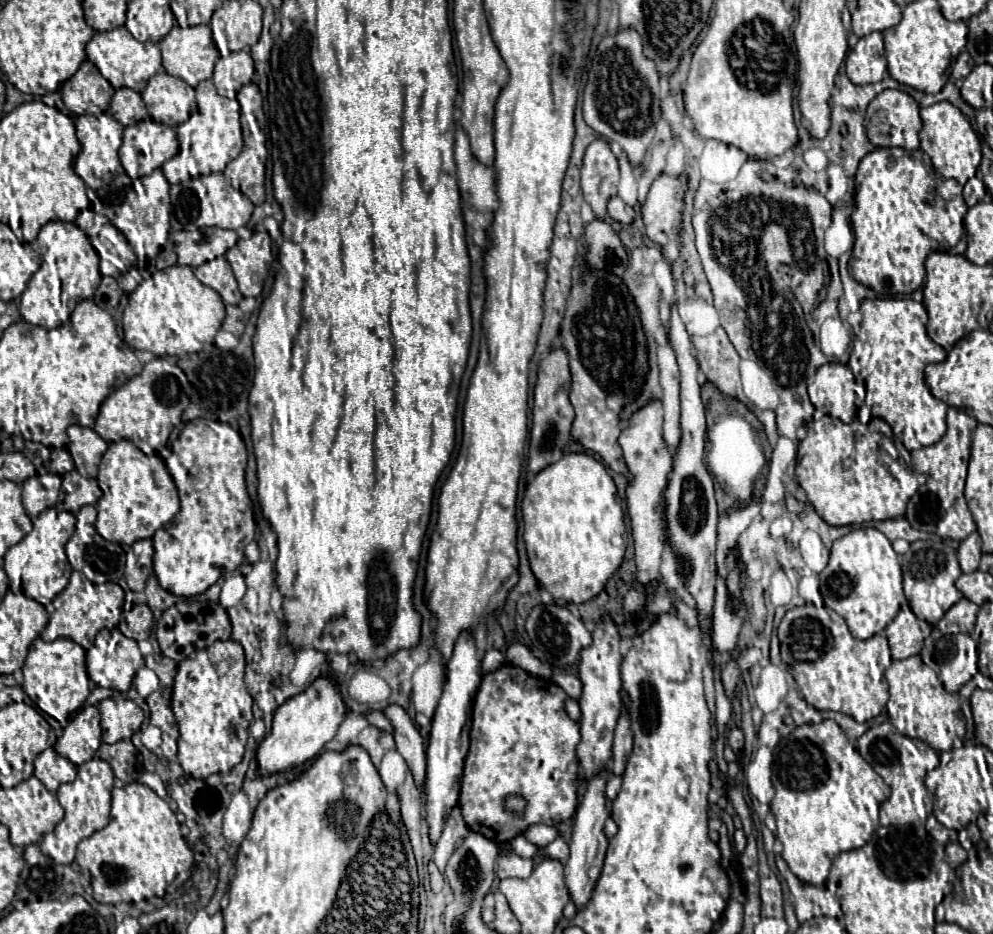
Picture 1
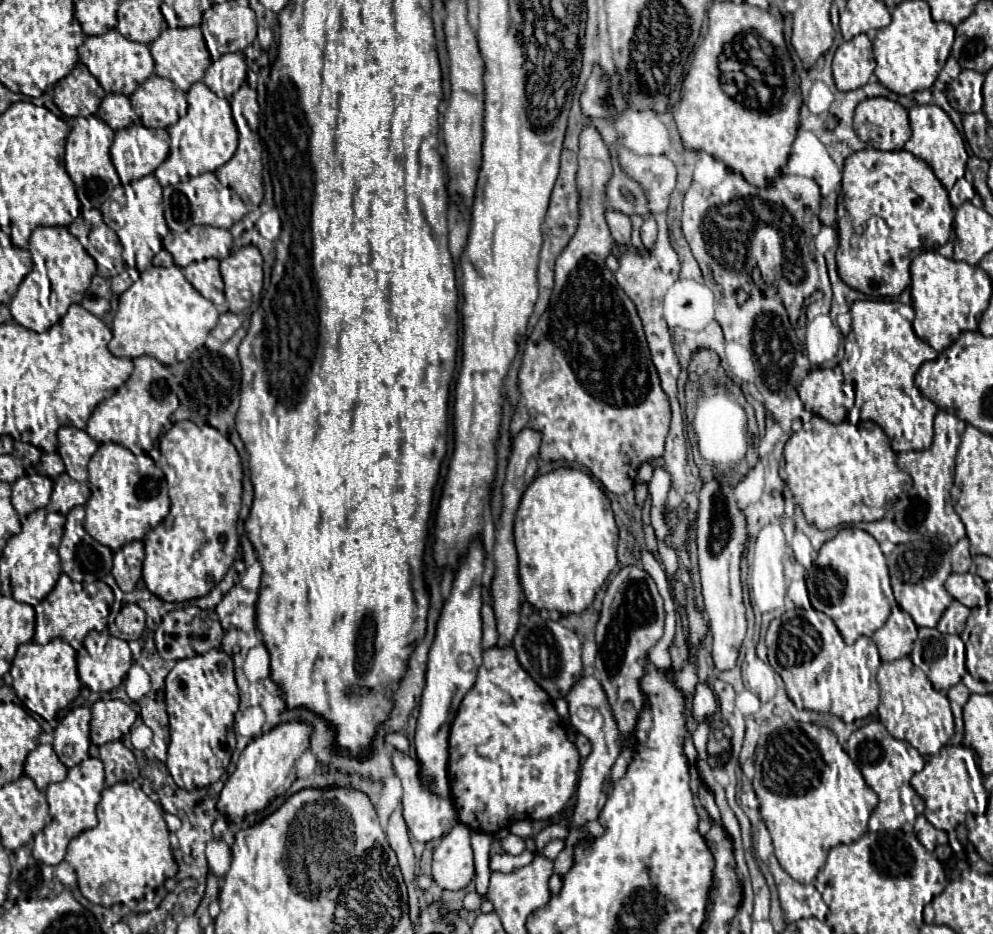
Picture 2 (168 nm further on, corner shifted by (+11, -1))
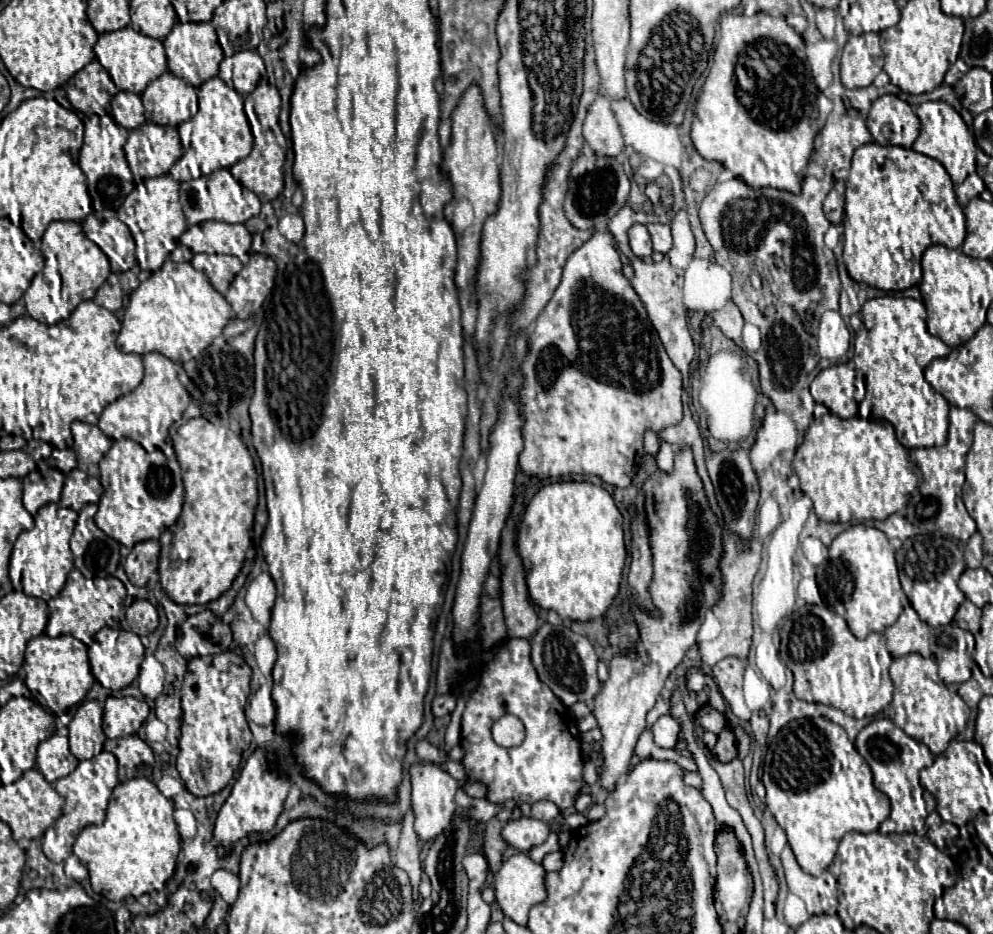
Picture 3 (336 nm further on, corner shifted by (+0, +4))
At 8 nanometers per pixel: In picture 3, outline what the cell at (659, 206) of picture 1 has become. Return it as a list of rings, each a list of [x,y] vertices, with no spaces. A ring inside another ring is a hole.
[[[648,225],[648,233],[650,233],[650,239],[652,239],[654,251],[660,251],[660,253],[666,255],[672,247],[670,227],[668,225]]]

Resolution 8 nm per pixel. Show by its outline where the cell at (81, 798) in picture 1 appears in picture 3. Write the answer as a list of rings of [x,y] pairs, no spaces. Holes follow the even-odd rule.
[[[102,751],[98,753],[94,759],[88,761],[80,761],[76,771],[72,771],[70,775],[58,779],[54,783],[54,789],[64,797],[64,813],[62,817],[54,823],[54,831],[56,831],[56,845],[58,845],[58,857],[66,857],[72,853],[72,845],[78,837],[78,833],[88,827],[88,825],[102,825],[104,817],[106,817],[106,805],[110,799],[112,789],[118,785],[118,761],[112,753]]]

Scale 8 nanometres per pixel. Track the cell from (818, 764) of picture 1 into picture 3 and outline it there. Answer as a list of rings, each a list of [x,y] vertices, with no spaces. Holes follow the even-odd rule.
[[[826,717],[796,719],[786,723],[770,741],[762,769],[762,783],[766,787],[766,807],[770,809],[778,825],[786,831],[788,845],[798,857],[798,865],[802,865],[806,873],[818,875],[826,871],[846,833],[878,831],[880,823],[890,815],[890,801],[884,793],[874,787],[868,763],[860,757],[854,743],[846,737],[846,731]]]

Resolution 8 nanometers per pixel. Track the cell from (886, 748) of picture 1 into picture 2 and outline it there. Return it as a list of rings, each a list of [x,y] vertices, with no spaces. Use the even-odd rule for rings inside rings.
[[[869,722],[851,734],[851,738],[847,740],[847,754],[859,766],[865,782],[879,796],[879,804],[868,821],[868,830],[913,832],[915,820],[920,814],[917,808],[922,808],[922,813],[925,808],[924,801],[910,784],[913,774],[917,770],[923,770],[925,764],[919,752],[911,744],[889,736],[881,722]]]

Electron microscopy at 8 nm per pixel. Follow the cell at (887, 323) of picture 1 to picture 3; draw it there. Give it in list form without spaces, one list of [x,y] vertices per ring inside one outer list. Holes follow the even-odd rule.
[[[878,297],[878,299],[866,301],[860,309],[860,315],[862,315],[864,327],[857,332],[854,339],[853,361],[856,372],[862,372],[863,380],[866,383],[866,392],[874,403],[872,405],[872,415],[878,417],[878,419],[890,421],[896,429],[898,441],[906,449],[944,445],[946,443],[950,405],[924,379],[924,367],[936,357],[946,357],[950,353],[950,347],[946,343],[942,343],[938,337],[928,333],[924,303],[916,301],[916,299],[910,299],[910,297]]]

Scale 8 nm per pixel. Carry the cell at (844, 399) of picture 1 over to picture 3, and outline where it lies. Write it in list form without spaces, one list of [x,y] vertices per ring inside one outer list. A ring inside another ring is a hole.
[[[834,365],[816,375],[816,379],[810,385],[810,393],[816,403],[826,405],[834,415],[848,419],[858,413],[858,405],[866,394],[865,381],[857,381],[856,373],[852,365]]]

